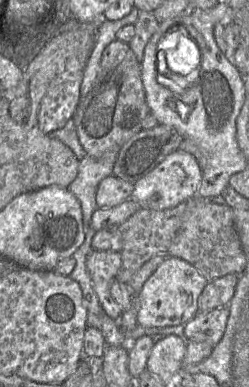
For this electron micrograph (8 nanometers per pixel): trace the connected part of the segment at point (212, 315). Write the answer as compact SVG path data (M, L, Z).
M227 306L202 311L185 324L185 339L206 342L215 347L224 335L228 318Z

